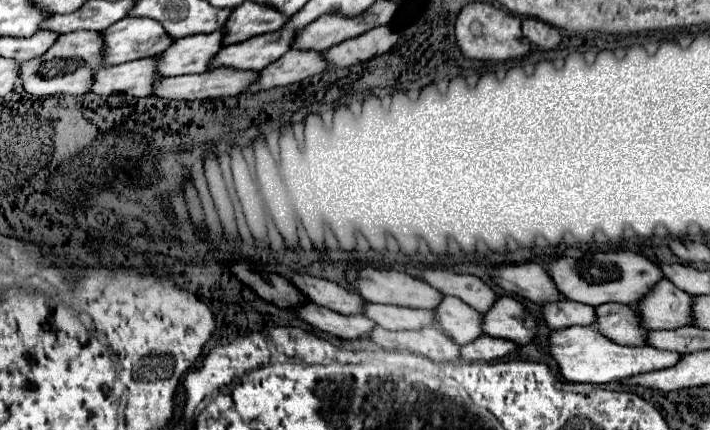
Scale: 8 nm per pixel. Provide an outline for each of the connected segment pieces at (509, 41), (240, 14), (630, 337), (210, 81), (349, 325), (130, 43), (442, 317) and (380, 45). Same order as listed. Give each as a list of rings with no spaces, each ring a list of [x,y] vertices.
[[[467,3],[455,21],[455,39],[461,53],[469,59],[505,61],[511,57],[527,55],[531,43],[521,33],[521,19],[505,9],[497,9],[491,3]]]
[[[241,3],[235,7],[233,15],[225,25],[225,45],[239,43],[255,35],[263,35],[269,31],[279,31],[289,19],[281,15],[281,11],[273,11],[271,7],[259,3]]]
[[[603,303],[597,307],[597,327],[603,335],[613,339],[621,345],[647,345],[647,333],[645,327],[641,327],[641,315],[637,315],[635,307],[621,305],[621,303]]]
[[[219,67],[199,75],[165,77],[157,81],[155,95],[165,99],[209,99],[239,95],[257,79],[257,71],[235,71],[233,67]]]
[[[305,303],[297,309],[297,315],[309,325],[341,339],[367,339],[369,331],[375,327],[375,323],[365,315],[341,315],[327,307],[317,307],[315,303]]]
[[[125,17],[113,27],[105,29],[103,35],[105,67],[135,61],[141,57],[155,57],[175,43],[175,39],[169,39],[169,35],[165,35],[165,29],[155,19]]]
[[[445,297],[437,311],[437,327],[453,337],[459,345],[471,343],[481,337],[481,313],[473,311],[467,303],[461,303],[457,297]]]
[[[381,25],[373,31],[365,31],[365,35],[359,35],[357,39],[349,39],[337,47],[331,47],[325,57],[335,67],[349,67],[387,53],[397,43],[397,35],[399,31],[395,31],[391,25]]]

